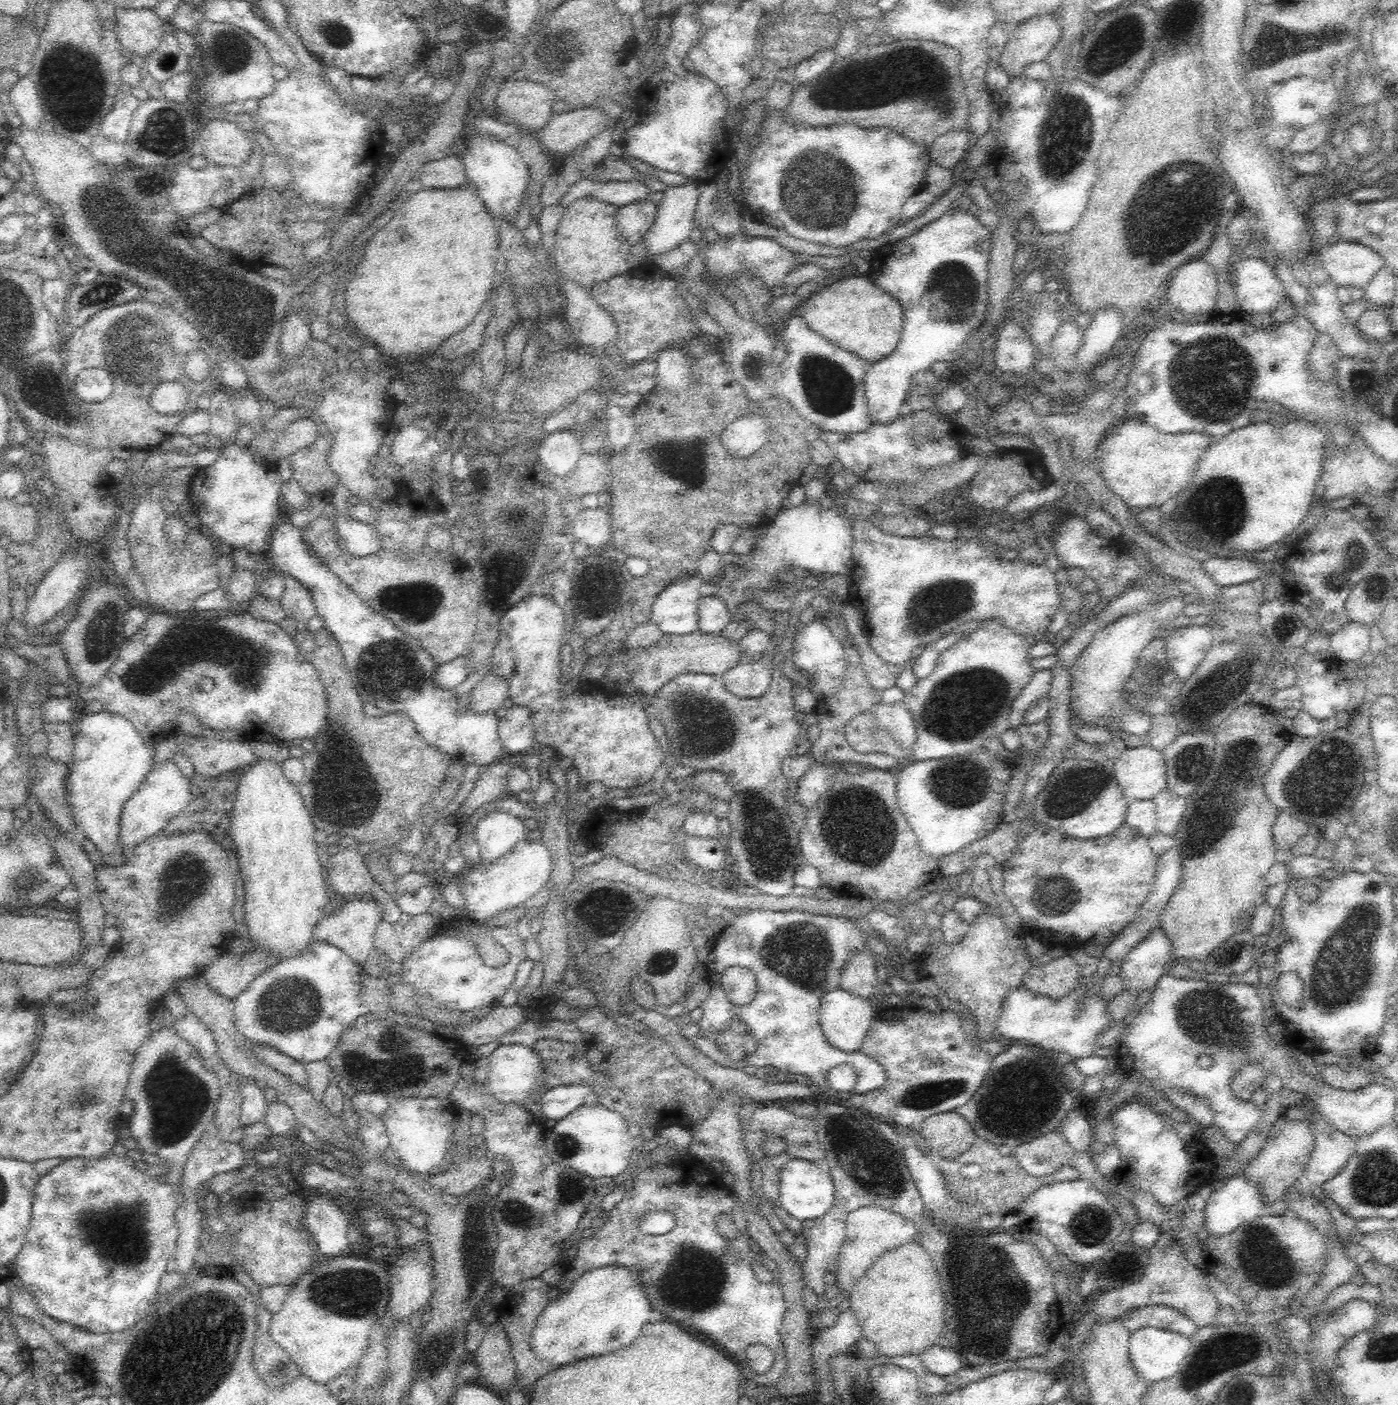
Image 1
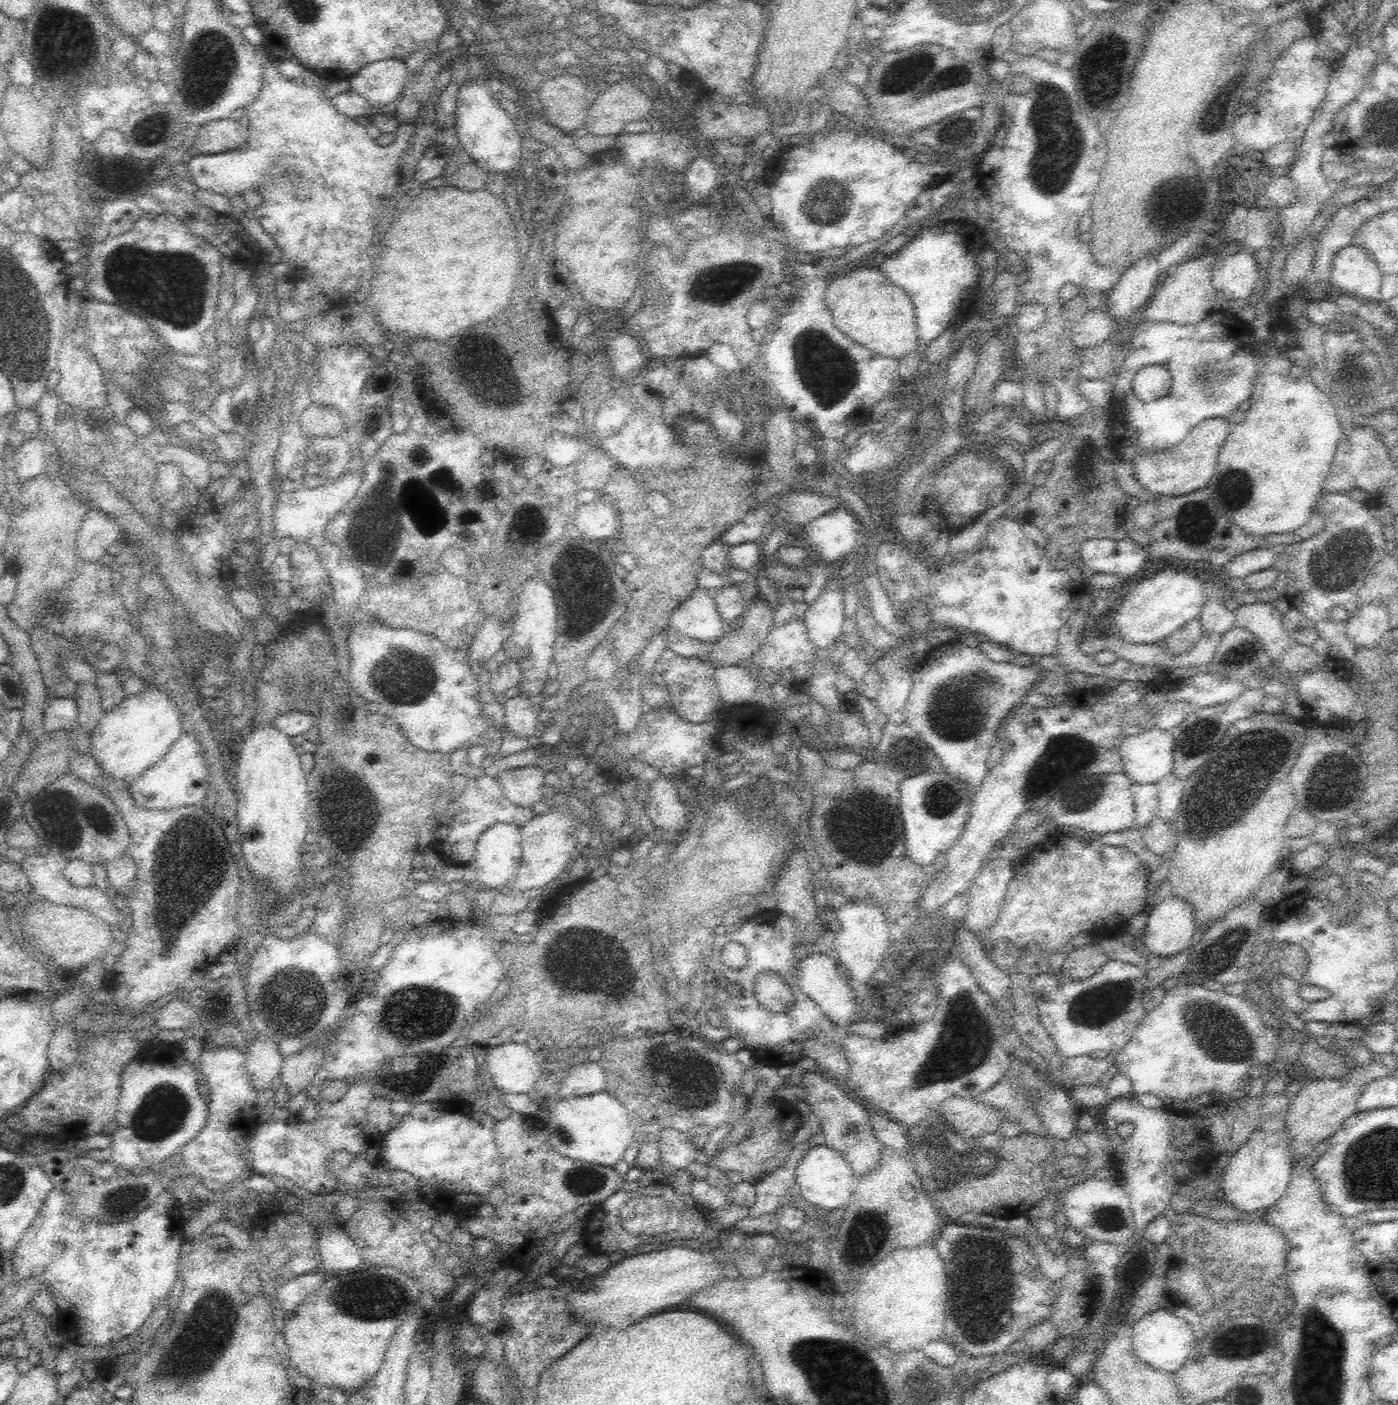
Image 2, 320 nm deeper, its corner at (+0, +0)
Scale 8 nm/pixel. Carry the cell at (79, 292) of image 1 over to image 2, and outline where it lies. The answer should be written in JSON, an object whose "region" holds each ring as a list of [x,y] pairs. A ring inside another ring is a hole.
{"region":[[[144,211],[142,216],[138,218],[136,225],[132,230],[124,232],[119,236],[110,236],[104,241],[91,241],[91,250],[89,255],[82,264],[85,265],[86,271],[86,284],[85,292],[88,298],[101,300],[102,302],[109,302],[110,304],[115,304],[116,306],[122,306],[124,310],[130,308],[132,314],[138,314],[140,318],[146,318],[146,321],[150,323],[150,327],[158,334],[159,340],[165,345],[166,348],[176,357],[183,357],[184,355],[198,354],[202,350],[207,349],[202,341],[202,336],[211,326],[216,326],[217,322],[220,320],[216,314],[218,306],[218,294],[222,285],[219,283],[220,277],[222,276],[222,270],[220,264],[223,261],[223,255],[221,252],[208,244],[208,242],[202,238],[194,237],[189,229],[182,225],[182,222],[178,221],[178,218],[170,214],[157,214],[152,211]]]}

